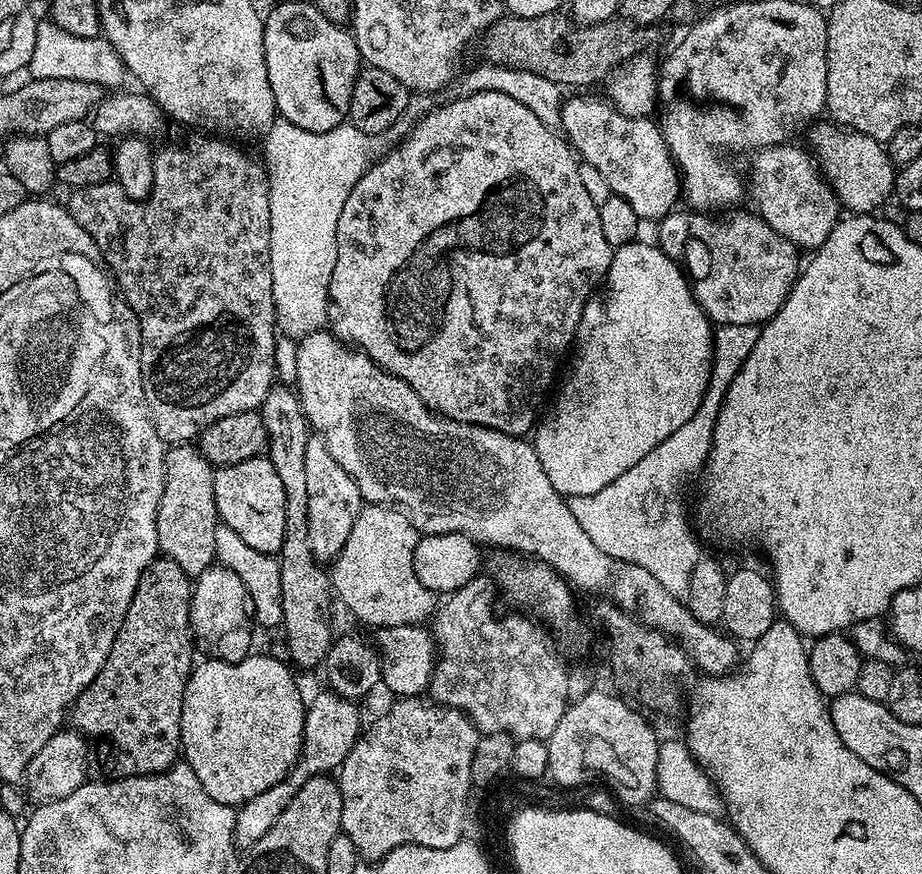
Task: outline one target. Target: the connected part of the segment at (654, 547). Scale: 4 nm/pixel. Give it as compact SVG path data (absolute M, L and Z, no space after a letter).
M755 324L719 325L712 338L712 373L708 379L708 389L694 418L678 426L666 442L658 442L646 458L630 466L626 474L614 478L610 486L602 486L598 494L574 496L568 500L570 514L574 514L578 526L586 530L590 542L594 542L602 554L642 566L642 570L654 574L654 578L658 578L658 582L662 582L662 586L666 586L666 590L675 596L683 597L687 593L690 570L694 570L702 558L700 544L692 533L692 524L688 521L688 512L680 497L680 487L691 476L699 477L707 465L714 438L714 422L724 404L726 390L730 390L730 382L734 382L746 358L750 358L750 350L754 350L759 334L760 328Z

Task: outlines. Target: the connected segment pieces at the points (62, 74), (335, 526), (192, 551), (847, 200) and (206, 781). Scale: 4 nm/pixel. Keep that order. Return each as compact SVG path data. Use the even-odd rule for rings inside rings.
M48 18L37 21L34 51L26 70L29 77L35 80L67 78L90 82L112 90L121 87L121 83L128 78L127 68L108 40L102 36L88 39L67 34Z
M319 438L309 439L306 446L306 494L310 550L321 562L335 561L346 546L346 538L350 538L350 530L354 530L362 501L354 478L350 478L350 474L338 466L334 454L330 454L328 447Z
M190 444L175 445L171 447L164 458L164 485L162 498L158 502L157 526L158 546L165 557L178 566L189 578L202 575L216 560L216 503L214 502L214 465Z
M835 122L811 125L811 155L823 177L832 188L836 199L849 213L872 214L894 196L897 165L888 157L887 147L881 141L861 132L851 131Z
M249 654L242 661L204 658L192 669L182 698L180 750L183 763L198 774L202 790L206 790L214 802L242 806L258 798L262 790L278 786L300 759L300 750L304 747L306 696L304 700L292 677L293 669L281 660L256 654Z

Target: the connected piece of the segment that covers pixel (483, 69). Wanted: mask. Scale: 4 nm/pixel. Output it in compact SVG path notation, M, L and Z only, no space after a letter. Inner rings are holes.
M483 62L473 72L465 71L457 80L452 81L440 92L411 92L407 104L396 122L378 135L368 135L358 130L350 122L345 122L334 130L324 132L302 130L294 126L288 119L279 116L274 126L264 137L264 164L268 174L268 197L270 198L270 270L271 292L274 294L274 306L277 329L285 336L301 340L311 333L321 331L327 325L329 306L329 284L333 277L334 265L337 261L337 226L338 217L346 204L350 190L371 167L372 161L385 149L398 144L401 139L412 132L415 124L436 108L458 98L469 97L470 94L497 92L510 94L517 102L522 102L526 110L534 110L548 128L559 129L560 105L562 103L561 85L550 82L550 78L542 78L542 74L534 74L521 68L507 68L501 64Z

